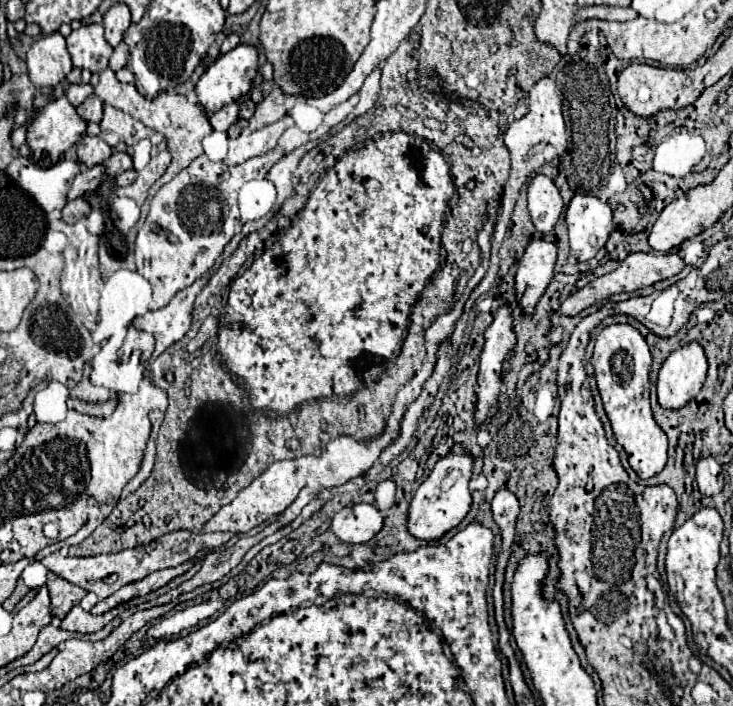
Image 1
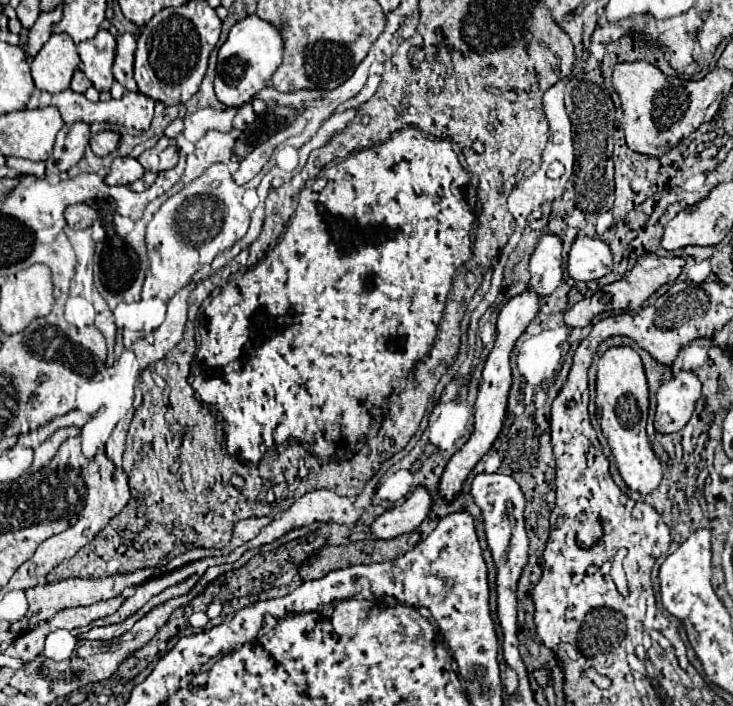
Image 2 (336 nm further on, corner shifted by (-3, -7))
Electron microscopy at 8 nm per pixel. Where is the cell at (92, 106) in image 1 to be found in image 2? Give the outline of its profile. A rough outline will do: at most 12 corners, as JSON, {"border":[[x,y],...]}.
{"border":[[63,125],[47,175],[77,165],[89,143],[89,125]]}

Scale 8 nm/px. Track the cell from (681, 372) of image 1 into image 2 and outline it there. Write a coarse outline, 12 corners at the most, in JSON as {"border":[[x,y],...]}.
{"border":[[679,371],[657,389],[655,429],[675,433],[691,419],[701,381]]}

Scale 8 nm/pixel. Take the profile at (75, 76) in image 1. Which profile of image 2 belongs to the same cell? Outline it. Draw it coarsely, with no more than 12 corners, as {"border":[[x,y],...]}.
{"border":[[77,71],[71,81],[75,93],[85,93],[91,81]]}

